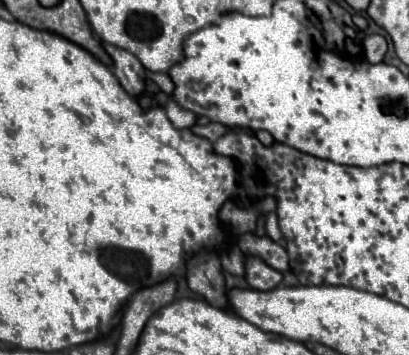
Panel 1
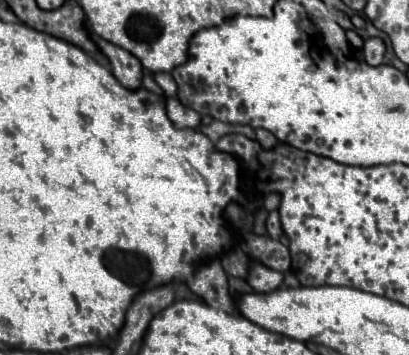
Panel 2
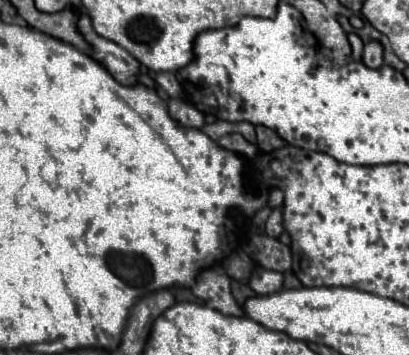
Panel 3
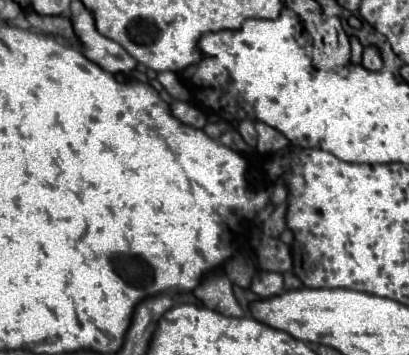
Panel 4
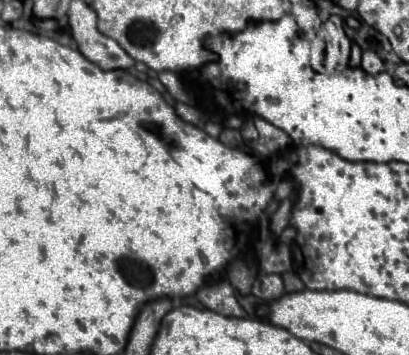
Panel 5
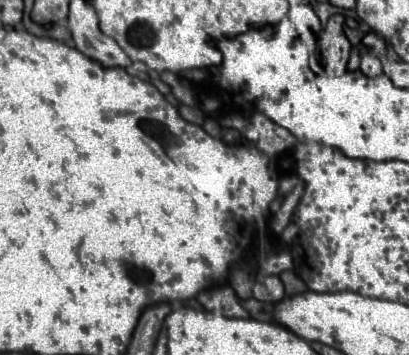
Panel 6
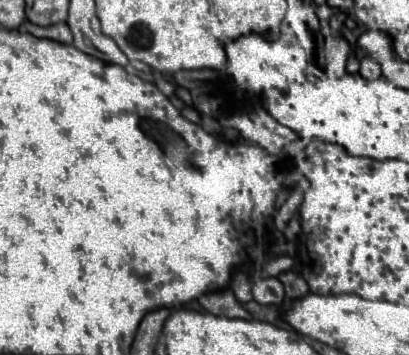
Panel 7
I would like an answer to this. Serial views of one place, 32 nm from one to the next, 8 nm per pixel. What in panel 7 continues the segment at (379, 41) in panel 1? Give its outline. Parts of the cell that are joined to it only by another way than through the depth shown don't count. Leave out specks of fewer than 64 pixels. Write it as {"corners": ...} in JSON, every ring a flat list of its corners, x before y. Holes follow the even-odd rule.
{"corners":[[364,56,360,60,360,74,366,78,366,80,376,80,382,76,382,68,376,60,372,60,370,56]]}

